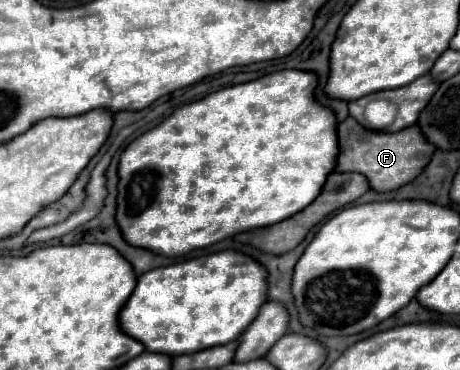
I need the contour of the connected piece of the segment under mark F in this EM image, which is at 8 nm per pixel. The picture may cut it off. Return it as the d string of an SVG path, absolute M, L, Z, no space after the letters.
M347 117L345 121L339 123L337 135L339 135L339 147L341 147L337 171L365 173L365 177L369 179L369 185L375 191L391 191L413 181L415 177L423 173L433 153L437 151L437 147L433 147L433 143L427 141L419 125L411 125L397 133L387 133L387 131L371 131L359 125L353 117Z

